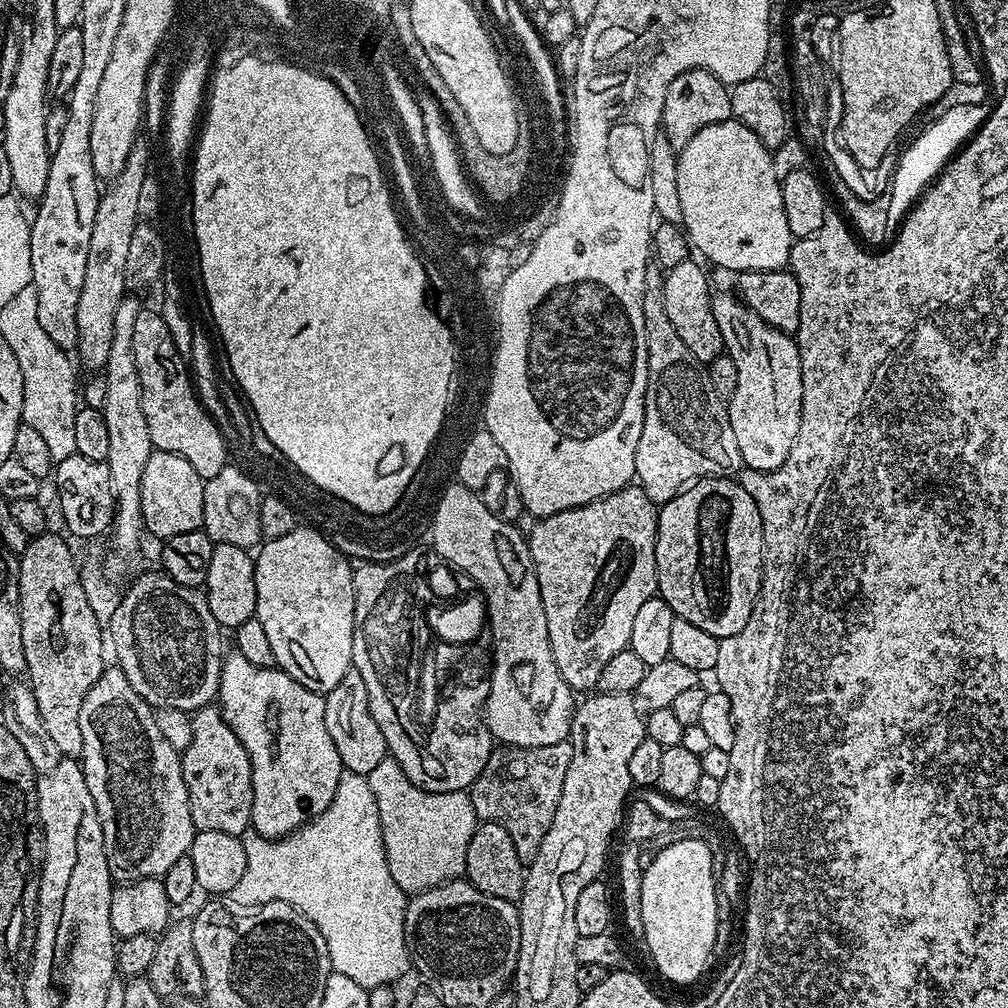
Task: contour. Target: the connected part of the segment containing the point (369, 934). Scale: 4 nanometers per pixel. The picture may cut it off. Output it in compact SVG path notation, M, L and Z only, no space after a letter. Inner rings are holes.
M341 769L338 787L334 790L334 798L330 802L330 806L326 806L326 810L321 816L309 820L307 824L302 825L301 828L296 829L289 836L281 836L278 840L267 840L262 834L249 830L244 833L242 839L246 850L246 871L242 873L238 886L234 886L234 890L226 893L227 899L233 900L231 903L237 909L251 910L259 908L261 904L269 904L275 900L294 906L294 910L298 910L303 916L310 918L310 922L314 922L314 926L318 926L318 934L322 934L322 938L326 938L326 950L330 954L333 972L346 974L346 978L358 982L358 986L363 988L371 990L383 984L395 985L397 983L395 980L402 979L407 972L410 972L408 943L404 937L404 919L406 918L409 897L398 886L398 882L394 882L394 874L390 874L390 866L386 862L386 850L382 842L382 824L378 822L378 802L374 802L374 794L371 792L367 776ZM339 860L368 860L368 865L365 868L347 868L344 864L336 864Z

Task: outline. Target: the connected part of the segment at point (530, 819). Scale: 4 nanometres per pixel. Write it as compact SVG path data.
M568 740L554 746L512 748L511 751L500 746L490 754L482 774L471 786L470 795L477 817L489 824L502 826L502 830L510 834L510 842L514 842L514 850L518 850L520 860L530 862L535 858L538 846L542 846L542 838L546 838L546 830L550 830L550 822L554 822L554 810L558 810L558 798L562 798L562 782L566 782L566 770L571 757L572 745Z

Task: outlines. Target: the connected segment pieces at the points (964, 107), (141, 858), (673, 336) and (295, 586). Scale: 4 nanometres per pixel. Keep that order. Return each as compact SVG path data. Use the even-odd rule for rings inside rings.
M980 102L954 104L938 115L922 132L913 137L913 140L901 151L898 160L900 178L890 184L886 209L876 208L869 216L856 216L850 220L851 227L855 229L858 236L858 231L860 231L861 237L859 236L859 239L865 245L880 243L883 245L899 231L900 223L908 215L909 209L923 195L925 188L929 187L943 171L944 165L951 160L952 156L975 135L977 129L987 120L989 111L989 105L986 106ZM920 144L922 144L922 152L918 154L918 158L912 158L912 150L916 150Z
M118 666L105 667L98 682L94 682L94 686L90 686L90 692L86 694L86 698L82 698L82 710L78 714L78 726L82 726L82 754L79 759L82 761L90 798L94 798L94 810L98 810L98 822L102 822L104 849L113 881L131 882L146 878L162 878L166 874L166 870L170 870L170 866L174 866L174 862L178 862L178 858L191 853L192 839L197 833L194 822L190 818L188 791L186 790L186 782L182 778L182 766L180 765L181 753L176 752L174 746L170 746L170 742L166 742L166 738L162 738L162 733L158 731L158 722L152 705L140 697L138 690L134 690L134 686L130 686L126 674Z
M655 266L648 267L642 294L648 381L635 479L657 506L674 499L695 481L713 476L731 477L741 471L744 463L730 426L728 405L714 394L707 367L690 354L678 330L674 330L662 302L663 289L664 272Z
M297 526L294 530L290 530L290 534L282 534L282 538L264 540L259 545L254 559L256 561L256 573L254 574L254 582L256 583L256 615L254 619L262 622L262 627L266 629L270 646L274 650L276 667L283 670L286 674L290 674L290 678L294 678L294 682L306 686L306 690L314 690L321 694L327 694L330 690L334 690L334 686L338 686L338 682L342 682L342 674L346 674L348 669L352 667L352 631L354 630L354 619L352 617L352 584L348 584L348 582L352 579L354 568L350 563L349 557L339 552L315 528L311 526Z

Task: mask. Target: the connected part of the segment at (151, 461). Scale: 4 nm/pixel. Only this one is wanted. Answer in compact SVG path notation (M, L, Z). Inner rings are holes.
M152 451L142 470L142 518L147 535L157 536L160 542L174 534L190 534L204 527L204 479L178 454Z

